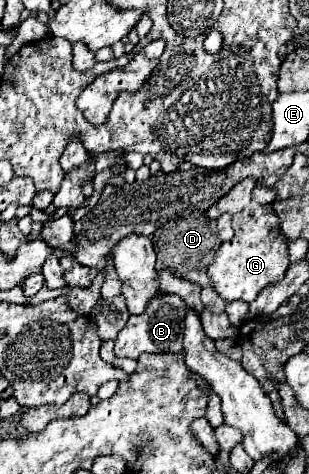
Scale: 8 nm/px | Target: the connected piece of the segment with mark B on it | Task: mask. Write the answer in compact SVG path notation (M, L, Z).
M165 292L157 294L155 298L149 300L145 312L139 316L131 316L129 322L125 324L125 328L119 332L119 336L115 340L115 354L125 356L125 358L139 358L141 352L173 352L173 354L181 352L183 350L183 328L185 328L183 318L185 318L185 314L187 314L187 306L177 294L165 294Z

